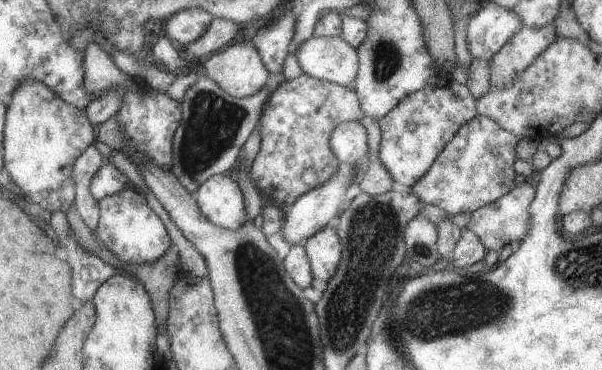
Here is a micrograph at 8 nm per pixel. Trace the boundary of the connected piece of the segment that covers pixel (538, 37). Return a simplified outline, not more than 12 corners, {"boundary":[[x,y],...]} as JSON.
{"boundary":[[521,28],[490,59],[490,88],[507,88],[556,37]]}

